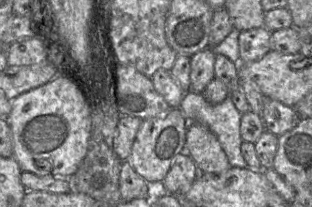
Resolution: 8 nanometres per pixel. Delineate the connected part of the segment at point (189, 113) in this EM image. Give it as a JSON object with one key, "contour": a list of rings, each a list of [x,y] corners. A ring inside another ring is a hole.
{"contour":[[[191,90],[184,93],[180,110],[188,122],[206,126],[218,139],[231,166],[246,168],[241,153],[240,134],[242,114],[235,107],[231,95],[219,104],[210,104],[201,93]]]}

